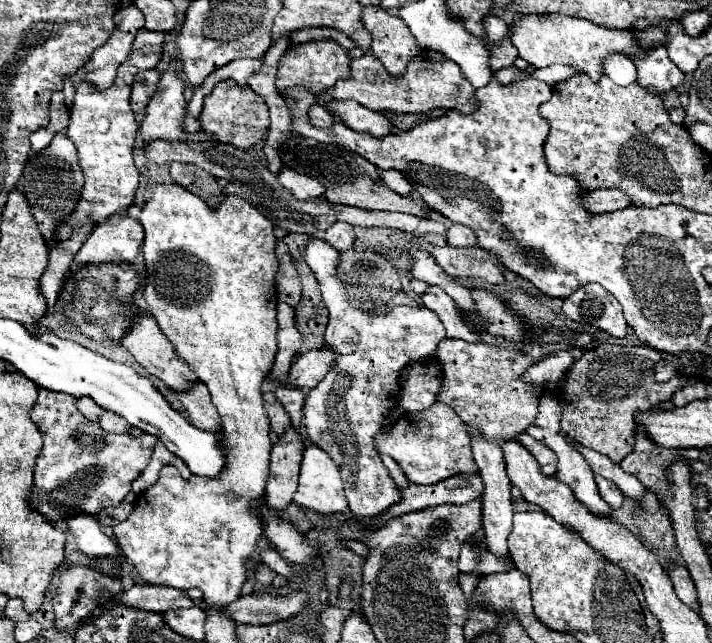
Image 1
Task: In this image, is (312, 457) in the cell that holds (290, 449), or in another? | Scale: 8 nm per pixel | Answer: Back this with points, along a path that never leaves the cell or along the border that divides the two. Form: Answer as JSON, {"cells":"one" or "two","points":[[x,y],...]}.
{"cells":"two","points":[[294,503],[293,496],[295,495],[295,492],[298,488],[298,479],[305,446]]}

